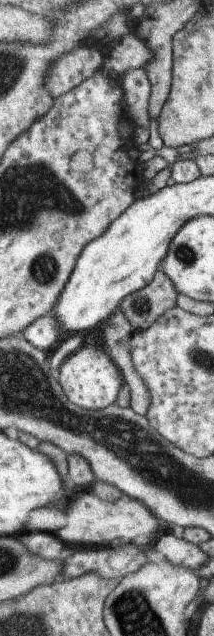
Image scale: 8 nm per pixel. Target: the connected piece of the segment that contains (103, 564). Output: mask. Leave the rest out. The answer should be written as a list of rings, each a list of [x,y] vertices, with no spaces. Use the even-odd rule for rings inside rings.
[[[121,544],[114,548],[80,549],[60,563],[62,580],[70,580],[84,573],[120,580],[124,575],[138,571],[138,567],[149,563],[149,560],[142,549],[133,544]]]

